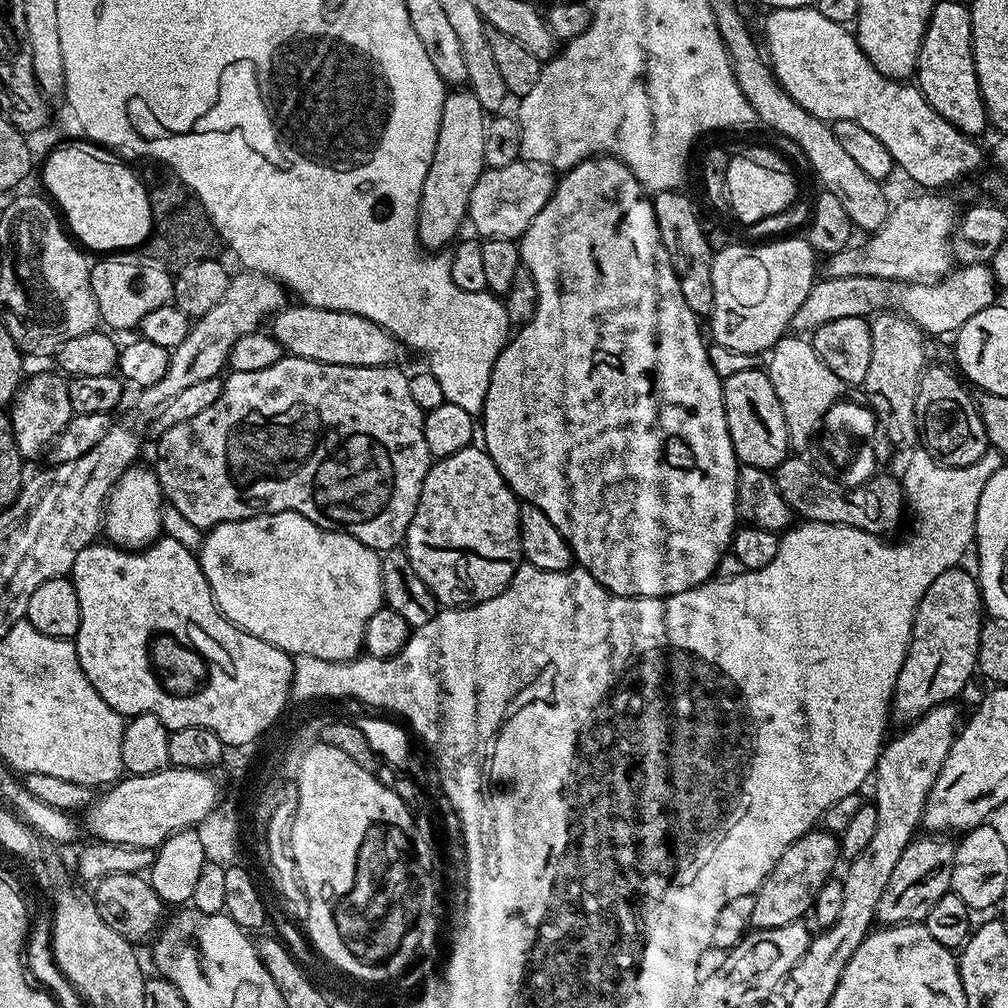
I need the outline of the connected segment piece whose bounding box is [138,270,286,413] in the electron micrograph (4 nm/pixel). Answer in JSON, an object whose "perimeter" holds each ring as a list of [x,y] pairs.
{"perimeter":[[[240,270],[237,273],[237,276],[235,273],[229,279],[226,294],[222,294],[222,298],[218,298],[218,302],[210,306],[206,314],[199,316],[186,334],[186,338],[182,338],[182,343],[177,348],[171,349],[166,372],[162,378],[149,388],[139,389],[142,411],[155,413],[161,406],[171,402],[175,396],[182,394],[182,390],[194,386],[194,382],[206,382],[206,378],[219,377],[225,371],[234,342],[238,342],[242,334],[257,331],[263,325],[260,323],[264,319],[267,321],[285,307],[286,289],[280,281],[247,270]]]}

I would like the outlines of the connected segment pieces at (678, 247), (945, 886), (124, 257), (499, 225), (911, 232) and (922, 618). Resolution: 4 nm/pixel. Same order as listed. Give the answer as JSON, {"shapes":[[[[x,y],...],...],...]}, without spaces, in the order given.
{"shapes":[[[[683,191],[657,192],[651,197],[654,218],[658,226],[658,234],[666,246],[666,254],[676,271],[678,286],[682,290],[682,298],[686,298],[686,306],[694,310],[698,318],[711,317],[714,310],[714,278],[712,277],[712,252],[707,241],[705,225],[700,225],[700,216],[696,213],[696,208],[692,205],[692,200],[688,196],[683,196]]],[[[924,834],[913,838],[902,850],[902,858],[898,858],[898,866],[890,874],[890,883],[882,893],[876,911],[877,921],[881,925],[907,924],[922,922],[930,914],[930,910],[952,887],[952,871],[954,870],[954,854],[956,844],[944,834]]],[[[128,250],[123,254],[108,254],[90,267],[90,290],[94,292],[94,302],[98,302],[100,319],[109,329],[135,329],[158,306],[169,303],[174,296],[174,276],[153,256]]],[[[517,160],[502,167],[487,167],[471,190],[467,215],[469,223],[483,239],[519,239],[552,197],[555,181],[553,169],[532,161]]],[[[932,192],[921,193],[896,203],[889,209],[886,222],[866,242],[858,244],[860,277],[924,282],[940,279],[954,266],[952,239],[958,223],[958,210],[946,198]]],[[[964,566],[947,568],[934,582],[930,582],[930,590],[922,598],[916,608],[916,617],[912,627],[912,640],[908,643],[908,653],[902,662],[902,670],[898,674],[896,688],[892,692],[893,721],[901,720],[901,725],[907,726],[913,720],[922,718],[934,706],[955,701],[956,695],[977,675],[976,659],[980,645],[980,630],[982,627],[982,597],[980,595],[980,582],[975,575],[972,576]]]]}

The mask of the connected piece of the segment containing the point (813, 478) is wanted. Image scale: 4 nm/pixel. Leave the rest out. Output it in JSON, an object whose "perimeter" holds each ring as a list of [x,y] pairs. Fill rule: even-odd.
{"perimeter":[[[789,454],[781,464],[774,470],[776,485],[782,494],[782,498],[791,506],[793,513],[797,517],[808,522],[818,524],[841,524],[857,528],[863,532],[869,532],[875,536],[887,537],[888,532],[892,532],[900,524],[900,519],[906,516],[906,501],[904,499],[904,489],[901,481],[892,476],[876,476],[873,480],[868,480],[865,484],[860,484],[857,488],[843,488],[838,481],[827,471],[821,470],[815,463],[807,464],[805,457],[800,454]]]}

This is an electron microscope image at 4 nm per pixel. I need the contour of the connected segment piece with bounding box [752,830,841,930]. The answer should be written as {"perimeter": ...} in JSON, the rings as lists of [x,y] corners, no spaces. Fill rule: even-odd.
{"perimeter":[[[813,830],[802,834],[790,846],[786,854],[778,858],[774,870],[762,881],[759,890],[754,893],[754,914],[752,928],[774,930],[778,926],[790,926],[795,920],[803,921],[812,911],[812,903],[828,880],[833,879],[836,860],[841,859],[837,837],[831,832]]]}

